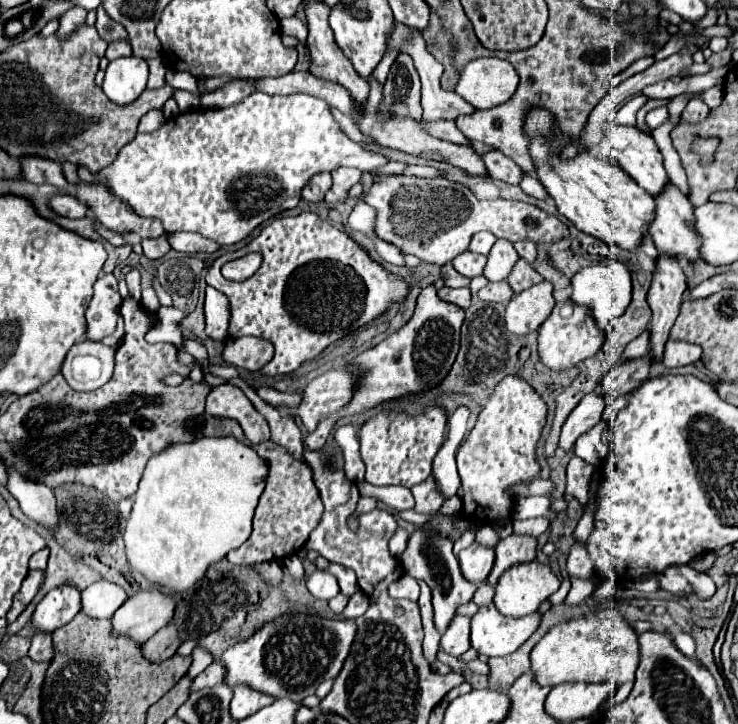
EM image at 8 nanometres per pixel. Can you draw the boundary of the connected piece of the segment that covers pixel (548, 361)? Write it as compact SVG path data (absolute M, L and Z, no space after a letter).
M567 299L563 303L557 303L549 319L539 327L539 357L549 369L561 371L561 369L579 365L587 357L593 357L601 349L603 339L605 335L597 327L593 315L589 315L585 307Z

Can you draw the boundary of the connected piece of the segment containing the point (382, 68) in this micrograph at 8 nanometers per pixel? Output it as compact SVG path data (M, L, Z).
M394 48L389 55L383 57L373 71L372 76L382 85L385 84L390 68L401 52L400 48Z

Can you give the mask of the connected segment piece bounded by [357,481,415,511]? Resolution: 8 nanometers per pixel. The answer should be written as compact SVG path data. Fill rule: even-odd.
M367 481L357 483L357 487L359 487L361 495L371 495L371 497L383 501L387 507L393 507L395 511L413 509L413 505L415 505L411 491L405 487L373 487Z

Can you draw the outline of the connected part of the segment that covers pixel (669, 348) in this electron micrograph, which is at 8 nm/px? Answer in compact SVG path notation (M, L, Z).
M669 339L665 345L665 355L663 355L663 365L665 367L681 367L699 361L701 357L701 347L687 343L687 341L673 341Z

